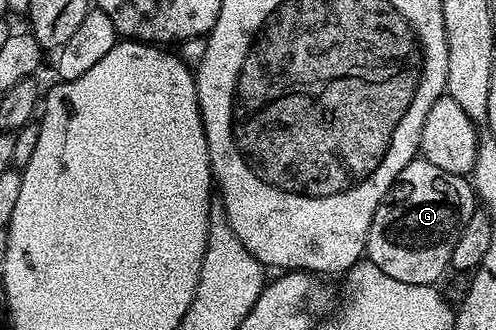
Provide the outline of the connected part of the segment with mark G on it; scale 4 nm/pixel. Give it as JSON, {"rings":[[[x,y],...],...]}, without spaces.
{"rings":[[[418,156],[399,172],[387,196],[379,208],[375,208],[365,241],[368,261],[383,268],[394,280],[403,280],[403,284],[431,286],[440,283],[445,270],[450,269],[455,240],[459,240],[467,220],[471,220],[478,209],[479,199],[468,177],[447,172]]]}

